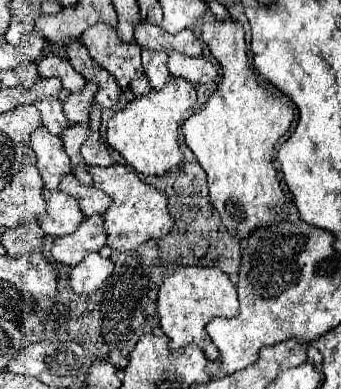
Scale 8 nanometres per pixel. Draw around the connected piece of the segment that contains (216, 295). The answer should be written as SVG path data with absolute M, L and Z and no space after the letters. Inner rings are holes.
M186 266L168 276L160 286L158 314L160 314L160 326L170 338L172 350L196 344L206 354L206 358L214 362L218 360L218 348L210 340L206 324L216 316L224 318L238 316L238 292L236 286L230 282L228 274L224 274L216 266Z

